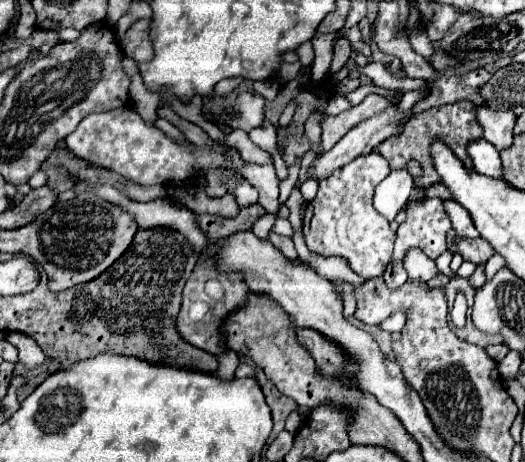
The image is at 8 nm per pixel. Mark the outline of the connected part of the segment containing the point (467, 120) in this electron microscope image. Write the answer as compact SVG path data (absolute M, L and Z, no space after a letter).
M460 102L460 104L442 104L440 108L430 108L428 112L420 112L420 116L412 116L412 120L406 122L404 130L400 136L394 136L394 138L388 138L384 140L380 146L378 146L378 152L388 160L390 168L398 170L398 168L404 168L406 162L410 158L418 160L422 164L422 170L424 170L424 176L420 180L416 180L418 186L430 186L434 182L438 182L438 174L434 170L434 164L432 164L432 158L430 158L430 142L434 138L440 138L444 140L452 152L466 164L466 168L472 168L472 160L466 152L466 144L470 140L476 140L482 136L482 128L474 116L474 104L472 102Z

